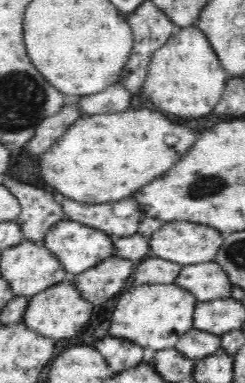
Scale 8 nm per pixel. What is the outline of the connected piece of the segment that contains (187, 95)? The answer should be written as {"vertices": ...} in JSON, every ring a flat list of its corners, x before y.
{"vertices":[[196,24,176,29,169,41,153,55,143,95,163,113,179,117,205,117,219,103,227,85,227,73,221,67,207,36]]}

